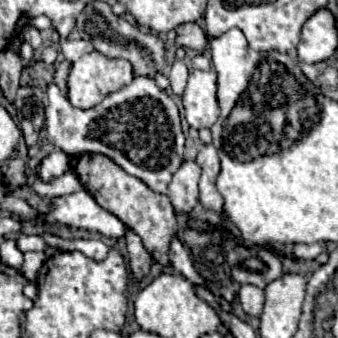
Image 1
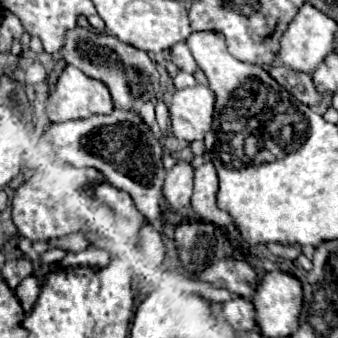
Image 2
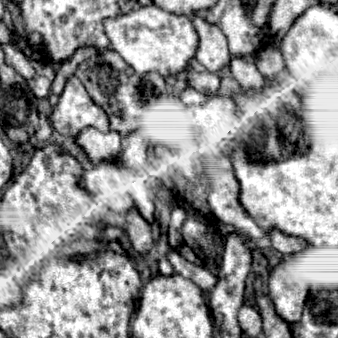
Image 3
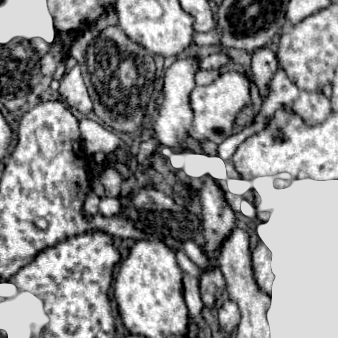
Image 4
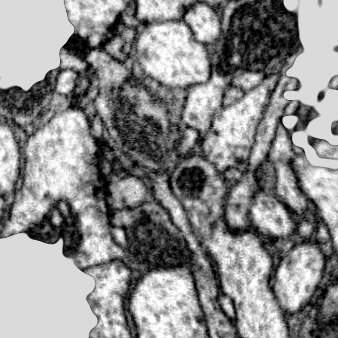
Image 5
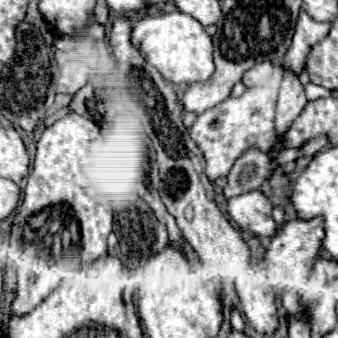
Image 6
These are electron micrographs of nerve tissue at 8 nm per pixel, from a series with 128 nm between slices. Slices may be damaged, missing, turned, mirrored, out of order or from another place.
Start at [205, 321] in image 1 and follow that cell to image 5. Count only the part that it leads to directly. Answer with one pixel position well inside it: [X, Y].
[166, 310]

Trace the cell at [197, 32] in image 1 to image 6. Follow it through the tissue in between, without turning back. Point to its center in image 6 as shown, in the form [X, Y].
[260, 74]

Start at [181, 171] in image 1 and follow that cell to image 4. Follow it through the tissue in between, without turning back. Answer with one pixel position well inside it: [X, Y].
[179, 81]

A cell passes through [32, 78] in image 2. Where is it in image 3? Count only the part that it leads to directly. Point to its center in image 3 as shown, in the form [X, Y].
[42, 86]

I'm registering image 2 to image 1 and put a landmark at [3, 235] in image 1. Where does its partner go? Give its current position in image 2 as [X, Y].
[1, 258]

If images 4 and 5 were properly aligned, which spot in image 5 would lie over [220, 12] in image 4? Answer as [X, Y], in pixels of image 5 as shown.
[234, 34]

